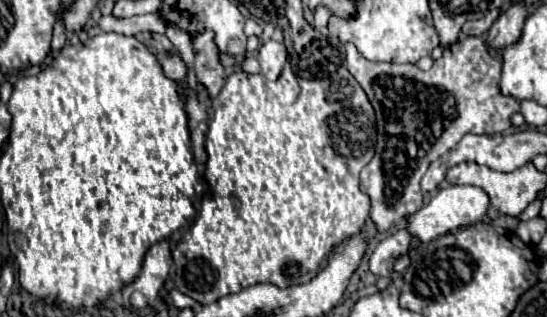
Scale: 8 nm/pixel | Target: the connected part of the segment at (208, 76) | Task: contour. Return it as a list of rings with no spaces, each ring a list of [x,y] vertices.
[[[204,29],[192,37],[194,47],[194,71],[200,83],[206,85],[212,97],[216,97],[224,85],[224,67],[220,63],[220,51],[214,43],[214,33]]]

